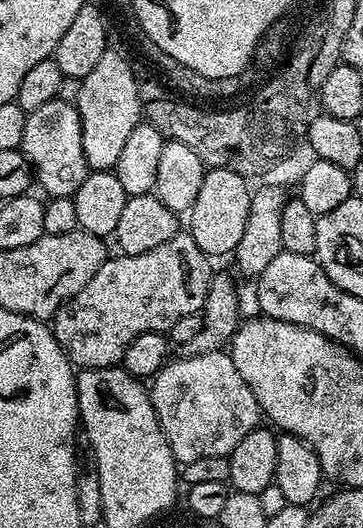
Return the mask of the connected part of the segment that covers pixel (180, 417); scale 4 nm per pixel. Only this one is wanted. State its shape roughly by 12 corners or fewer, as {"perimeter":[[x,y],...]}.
{"perimeter":[[224,350],[151,377],[181,465],[228,457],[262,424]]}

